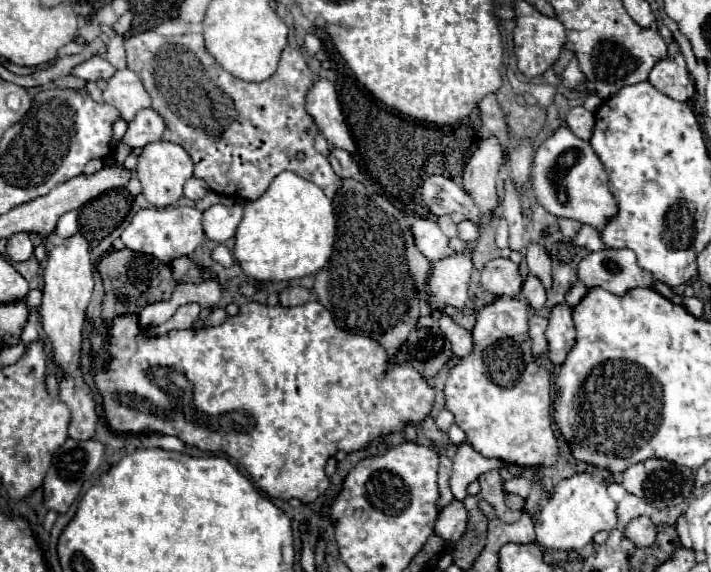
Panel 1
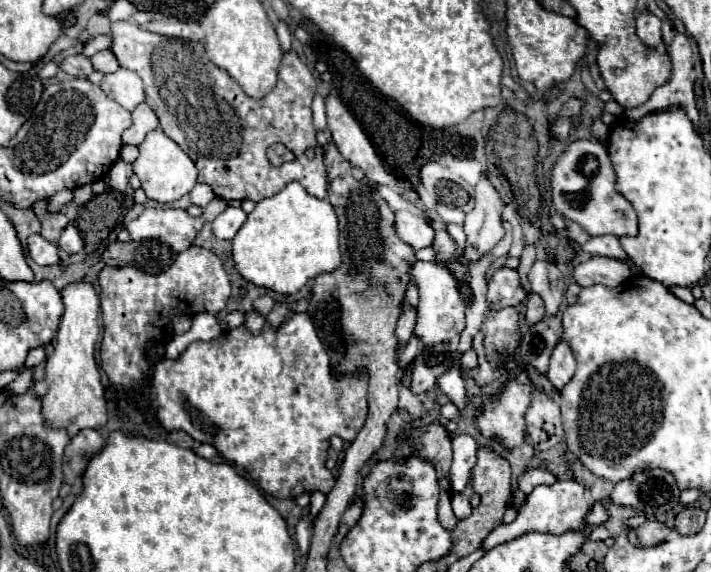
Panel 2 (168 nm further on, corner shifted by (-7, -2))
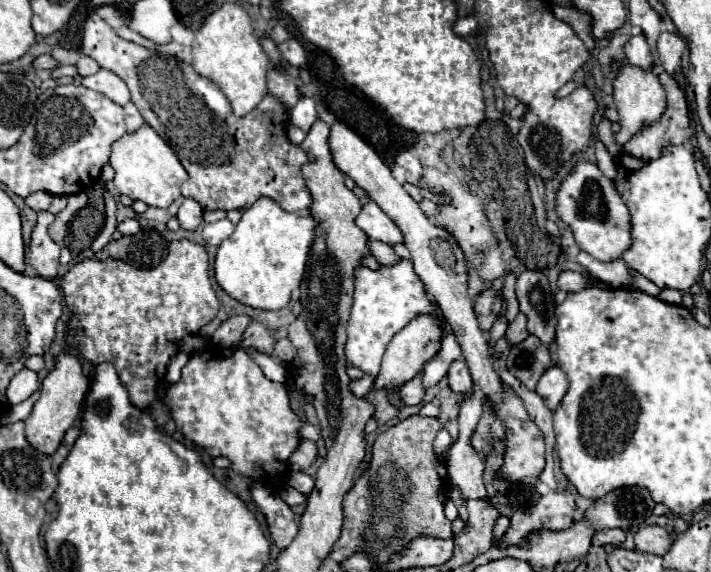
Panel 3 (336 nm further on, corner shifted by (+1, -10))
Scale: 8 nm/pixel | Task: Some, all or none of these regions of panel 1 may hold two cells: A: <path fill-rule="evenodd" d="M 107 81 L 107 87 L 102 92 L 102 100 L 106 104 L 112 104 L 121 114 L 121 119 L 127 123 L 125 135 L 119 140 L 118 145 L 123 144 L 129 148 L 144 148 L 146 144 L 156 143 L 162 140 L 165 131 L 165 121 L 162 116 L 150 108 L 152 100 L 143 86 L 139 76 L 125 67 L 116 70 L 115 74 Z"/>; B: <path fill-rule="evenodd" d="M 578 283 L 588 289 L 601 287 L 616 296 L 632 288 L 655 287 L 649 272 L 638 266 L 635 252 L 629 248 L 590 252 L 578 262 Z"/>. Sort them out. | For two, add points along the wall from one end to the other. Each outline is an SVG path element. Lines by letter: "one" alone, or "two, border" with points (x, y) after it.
A: two, border (149, 108), (143, 107), (140, 109), (127, 123)
B: one

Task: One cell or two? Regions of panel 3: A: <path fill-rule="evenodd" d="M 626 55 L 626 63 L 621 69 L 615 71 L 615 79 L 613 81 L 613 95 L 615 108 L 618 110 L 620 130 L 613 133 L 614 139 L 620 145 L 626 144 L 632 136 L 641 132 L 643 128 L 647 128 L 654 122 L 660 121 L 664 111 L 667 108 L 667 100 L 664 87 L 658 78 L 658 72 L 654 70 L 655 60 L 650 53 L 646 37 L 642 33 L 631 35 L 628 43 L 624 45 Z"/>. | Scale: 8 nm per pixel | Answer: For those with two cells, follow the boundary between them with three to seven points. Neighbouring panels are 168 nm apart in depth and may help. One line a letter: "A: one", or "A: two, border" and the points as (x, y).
A: two, border (626, 63), (636, 65), (642, 69), (653, 69)

